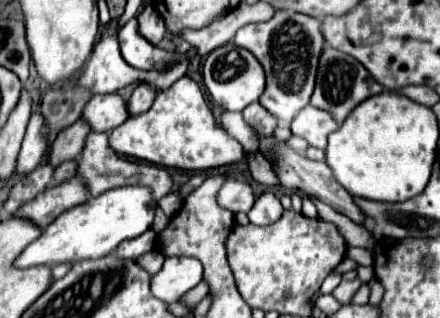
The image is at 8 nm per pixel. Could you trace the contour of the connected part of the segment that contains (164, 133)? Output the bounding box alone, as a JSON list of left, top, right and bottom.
[109,76,245,172]

